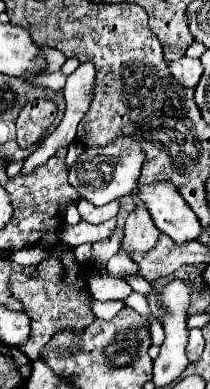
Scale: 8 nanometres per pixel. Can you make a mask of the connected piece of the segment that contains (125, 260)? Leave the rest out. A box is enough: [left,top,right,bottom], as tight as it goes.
[106,252,140,278]

